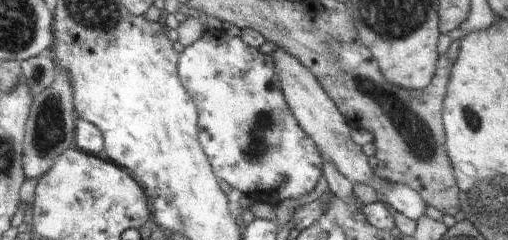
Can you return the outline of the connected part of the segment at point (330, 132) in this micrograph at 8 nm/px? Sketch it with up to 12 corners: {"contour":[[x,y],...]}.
{"contour":[[271,54],[300,127],[351,184],[373,184],[367,156],[317,76]]}

